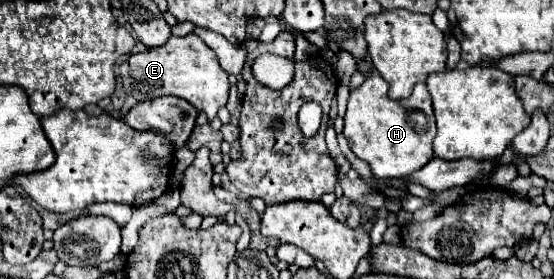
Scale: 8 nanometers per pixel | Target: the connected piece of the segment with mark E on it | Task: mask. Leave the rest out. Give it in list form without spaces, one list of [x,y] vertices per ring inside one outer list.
[[[188,34],[184,38],[172,36],[166,44],[150,50],[142,50],[132,54],[120,66],[120,78],[124,92],[134,96],[138,102],[152,100],[158,96],[178,96],[188,100],[196,110],[204,112],[208,120],[214,120],[218,108],[228,102],[228,74],[220,68],[218,56],[212,48],[208,48],[196,34]]]

